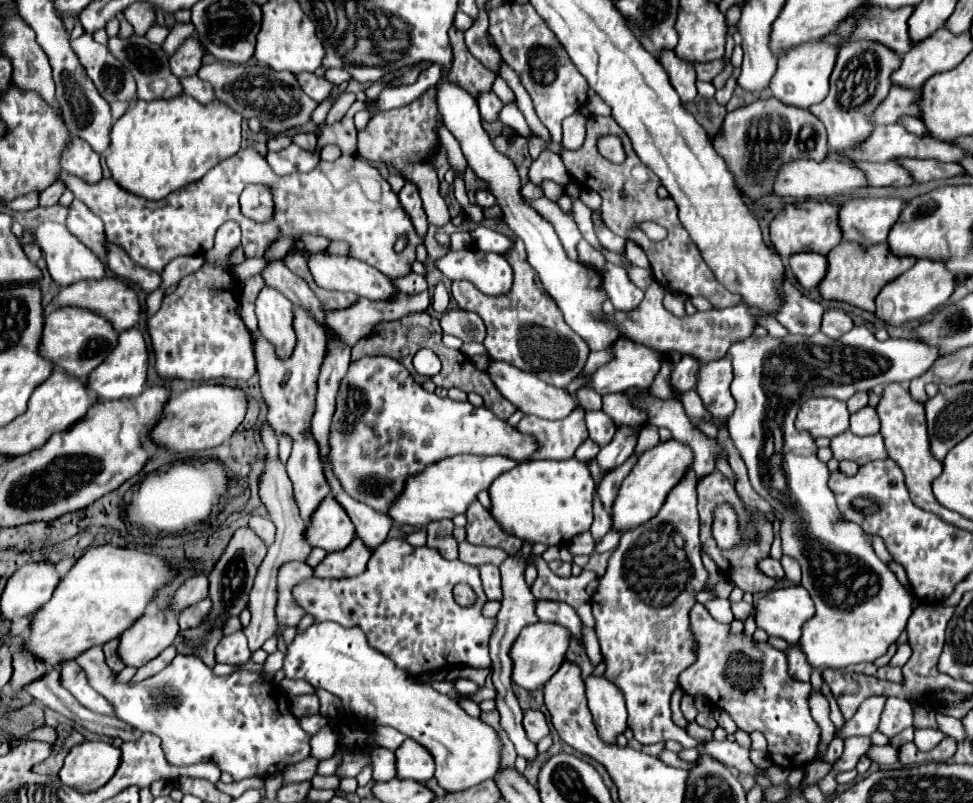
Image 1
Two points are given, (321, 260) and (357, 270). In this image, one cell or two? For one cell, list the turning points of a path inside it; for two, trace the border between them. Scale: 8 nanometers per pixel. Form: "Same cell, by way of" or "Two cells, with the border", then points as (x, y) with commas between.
Same cell, by way of (340, 264)

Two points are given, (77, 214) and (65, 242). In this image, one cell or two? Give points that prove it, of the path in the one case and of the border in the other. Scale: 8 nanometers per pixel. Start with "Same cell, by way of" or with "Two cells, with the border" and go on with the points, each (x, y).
Two cells, with the border (64, 223), (72, 235), (75, 235), (84, 245), (92, 249), (104, 262)

